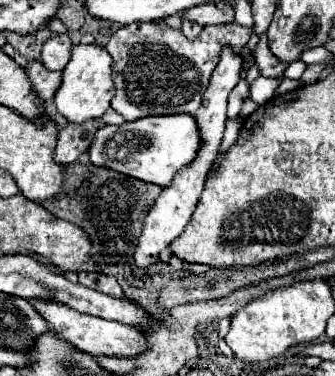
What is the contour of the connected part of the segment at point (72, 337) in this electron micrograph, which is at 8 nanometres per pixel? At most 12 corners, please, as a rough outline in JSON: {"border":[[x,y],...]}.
{"border":[[33,298],[39,316],[87,354],[135,356],[147,348],[135,326]]}

